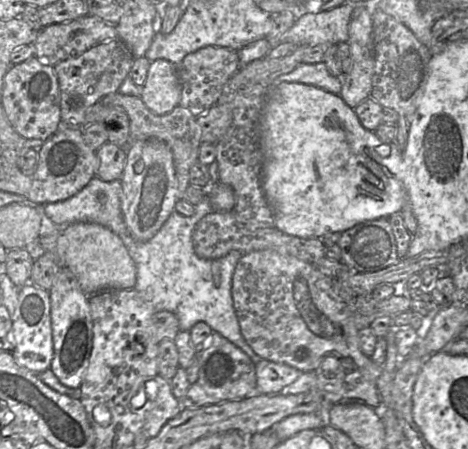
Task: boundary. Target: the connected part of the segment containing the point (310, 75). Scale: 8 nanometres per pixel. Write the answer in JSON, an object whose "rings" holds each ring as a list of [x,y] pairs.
{"rings":[[[323,62],[299,63],[291,72],[282,74],[274,80],[274,84],[281,82],[308,84],[333,94],[339,94],[341,90],[341,77],[331,75]]]}

